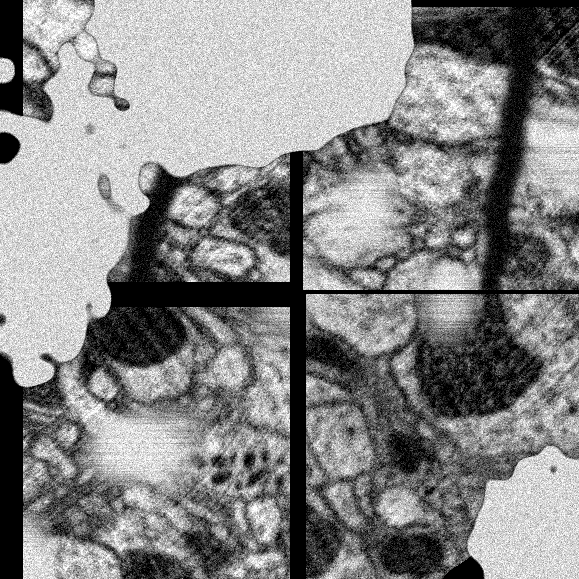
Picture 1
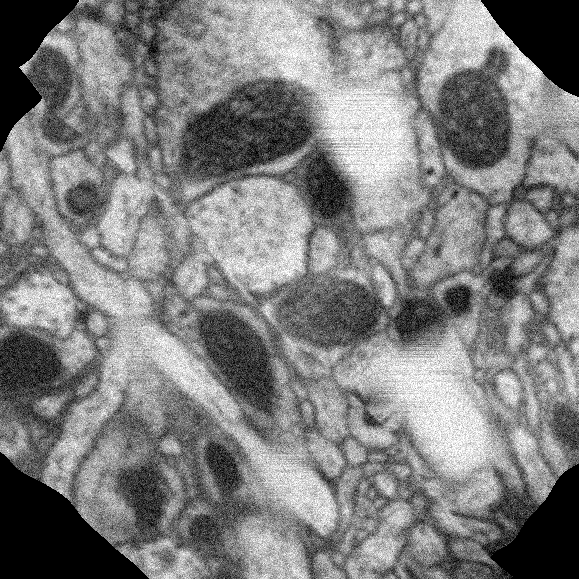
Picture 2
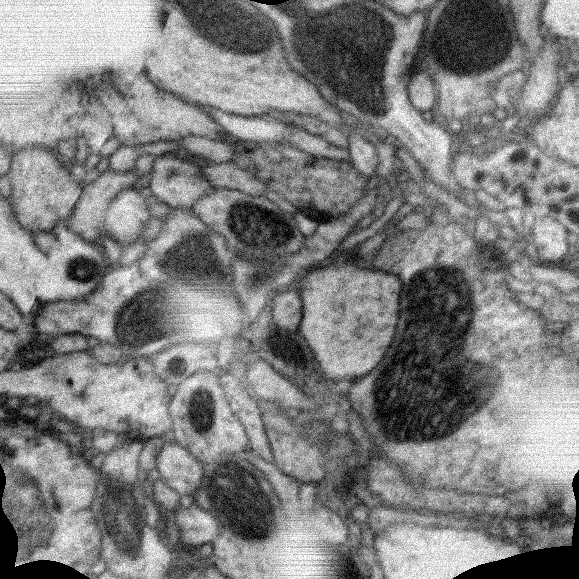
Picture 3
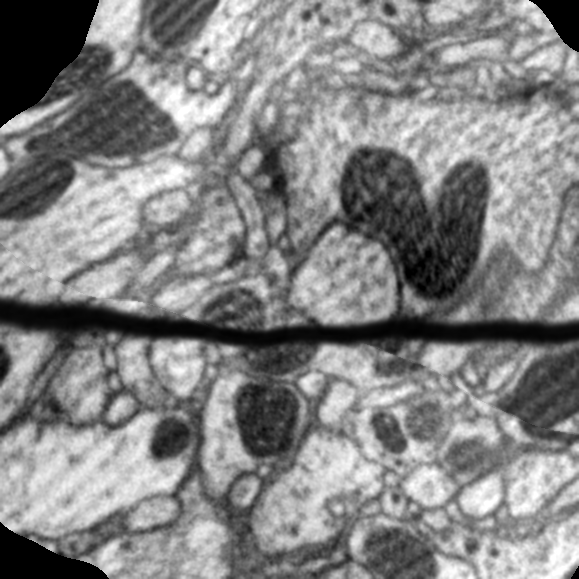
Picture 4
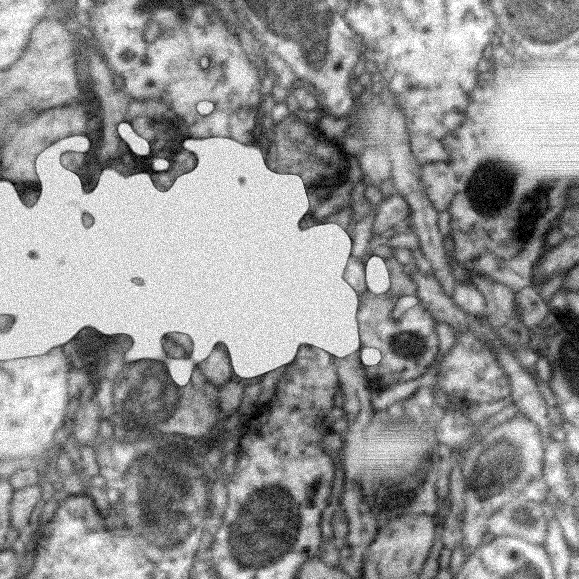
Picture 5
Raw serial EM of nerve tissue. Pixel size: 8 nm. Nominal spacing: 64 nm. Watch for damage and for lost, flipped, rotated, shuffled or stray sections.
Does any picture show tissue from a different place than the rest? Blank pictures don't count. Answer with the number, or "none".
5

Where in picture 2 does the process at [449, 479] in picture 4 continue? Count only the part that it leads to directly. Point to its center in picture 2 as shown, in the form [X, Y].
[526, 225]

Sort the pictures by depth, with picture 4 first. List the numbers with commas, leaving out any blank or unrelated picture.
4, 3, 1, 2

